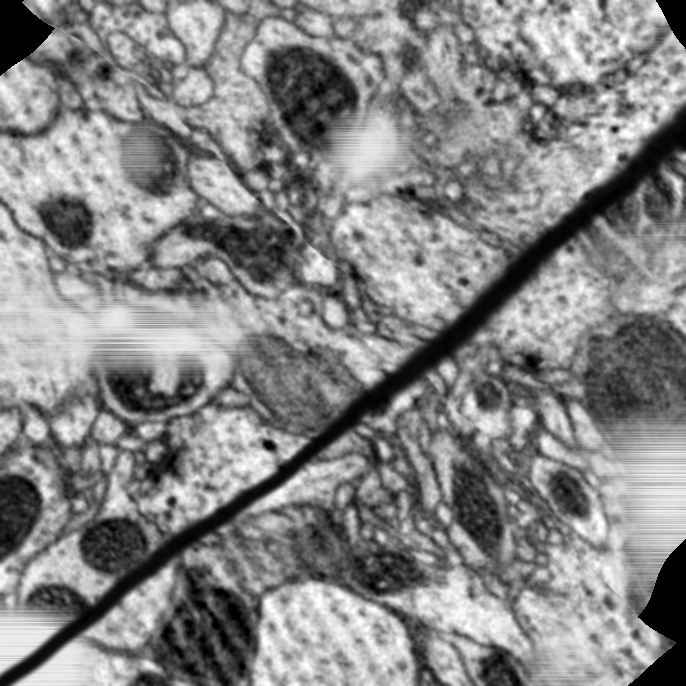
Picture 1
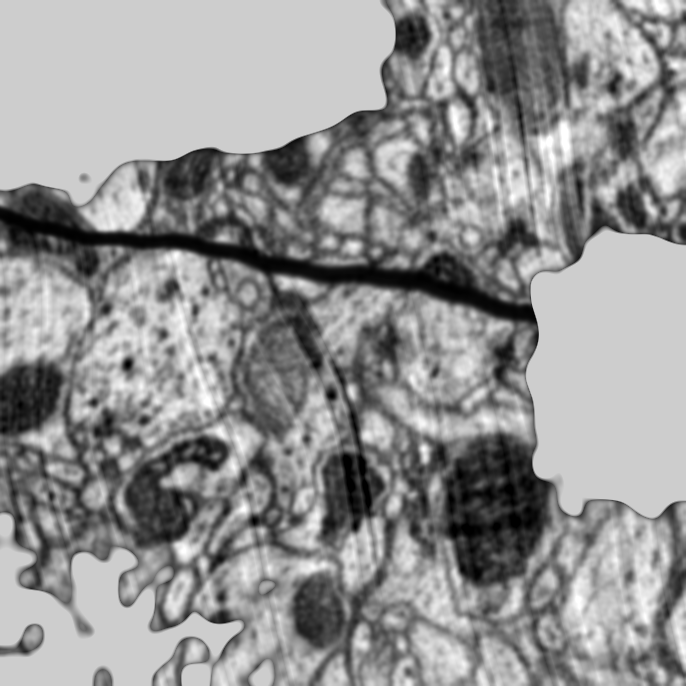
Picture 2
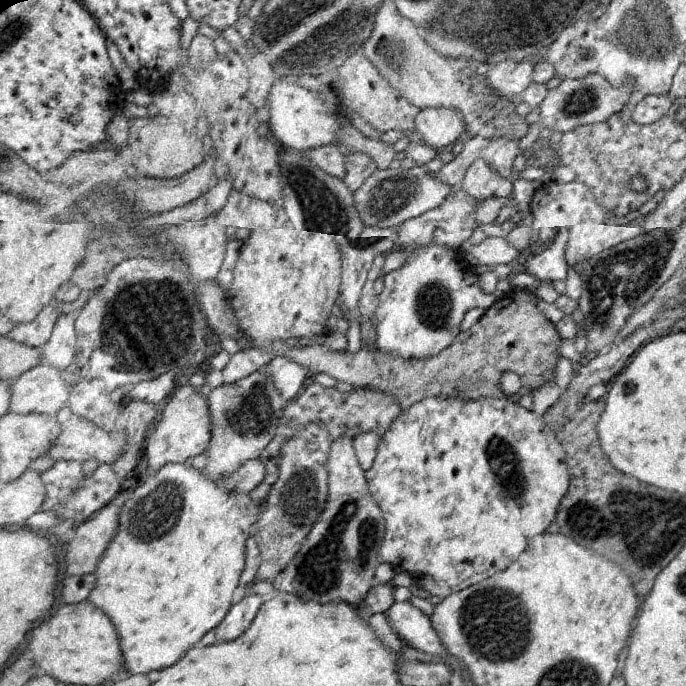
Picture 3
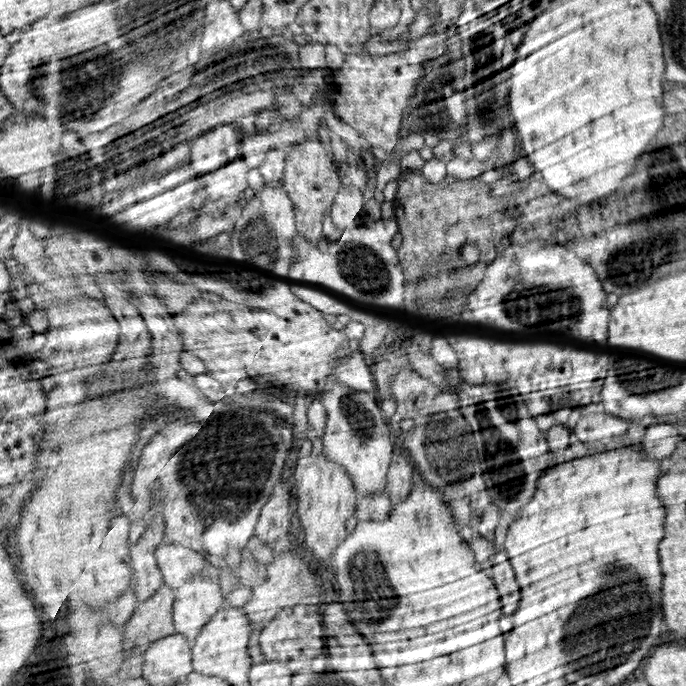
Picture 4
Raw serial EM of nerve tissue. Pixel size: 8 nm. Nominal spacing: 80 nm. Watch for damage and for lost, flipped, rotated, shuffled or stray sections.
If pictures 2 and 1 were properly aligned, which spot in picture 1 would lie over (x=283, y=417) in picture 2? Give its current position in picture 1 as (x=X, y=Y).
(x=265, y=354)

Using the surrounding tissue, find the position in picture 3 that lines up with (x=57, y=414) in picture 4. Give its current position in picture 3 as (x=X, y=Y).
(x=103, y=164)

